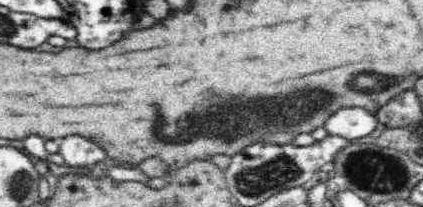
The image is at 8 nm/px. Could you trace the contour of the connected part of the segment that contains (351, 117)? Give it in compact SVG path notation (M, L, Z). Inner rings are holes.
M356 106L346 110L336 110L325 120L323 126L329 135L354 140L370 135L381 125L377 122L374 112Z

